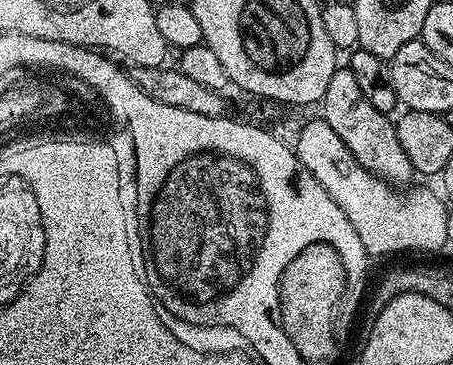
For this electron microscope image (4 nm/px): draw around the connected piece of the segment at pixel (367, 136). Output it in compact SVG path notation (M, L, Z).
M339 68L335 76L331 76L331 84L327 84L327 92L323 99L324 106L325 122L331 124L335 136L343 140L351 156L355 156L355 160L359 160L359 164L367 168L367 172L371 172L376 178L382 178L384 182L397 188L404 187L409 184L404 182L415 178L411 161L399 142L394 119L390 115L379 112L379 108L371 108L371 100L363 96L355 76L347 68Z

